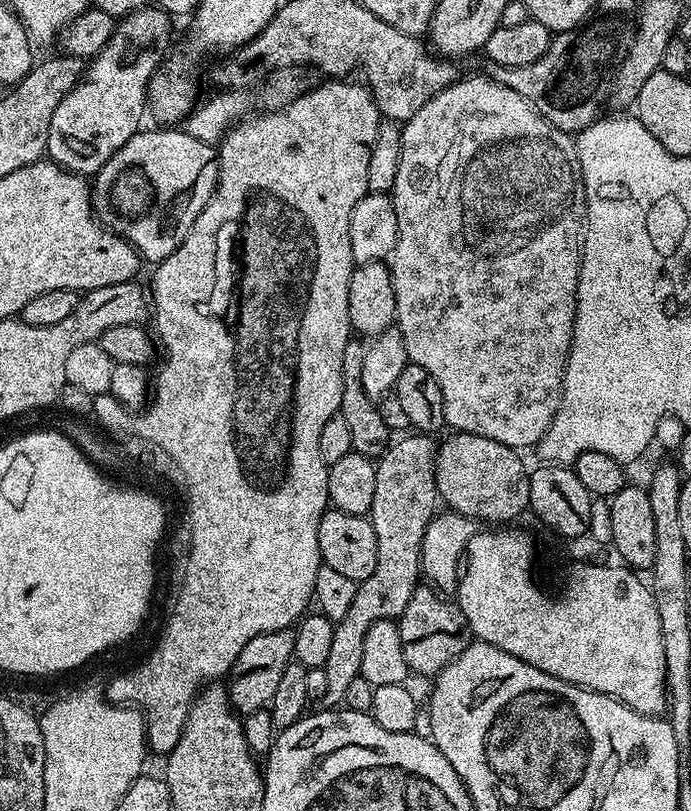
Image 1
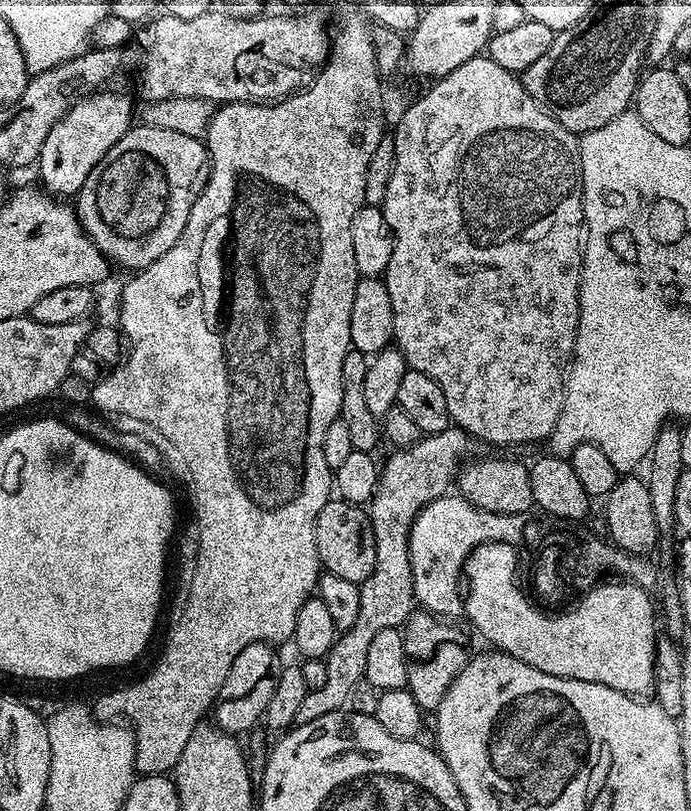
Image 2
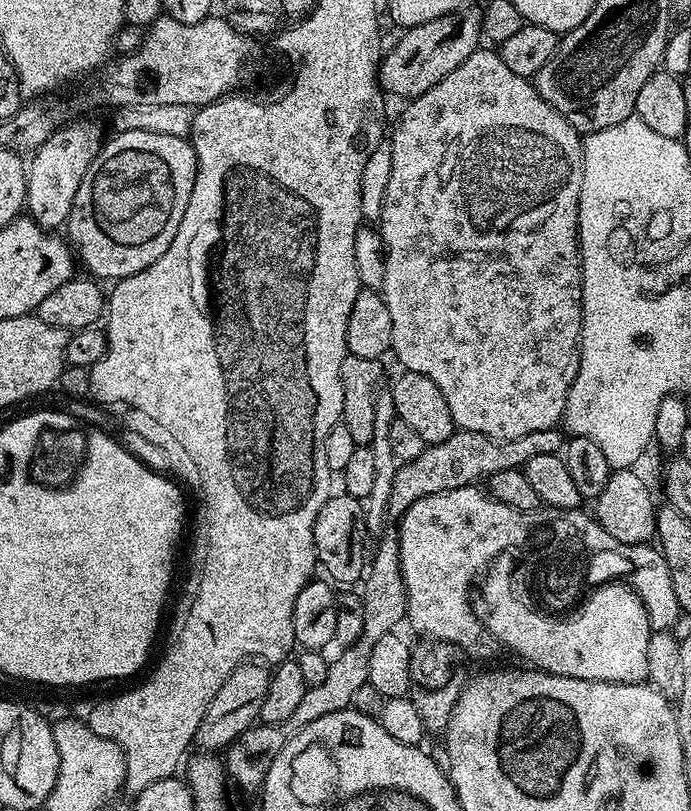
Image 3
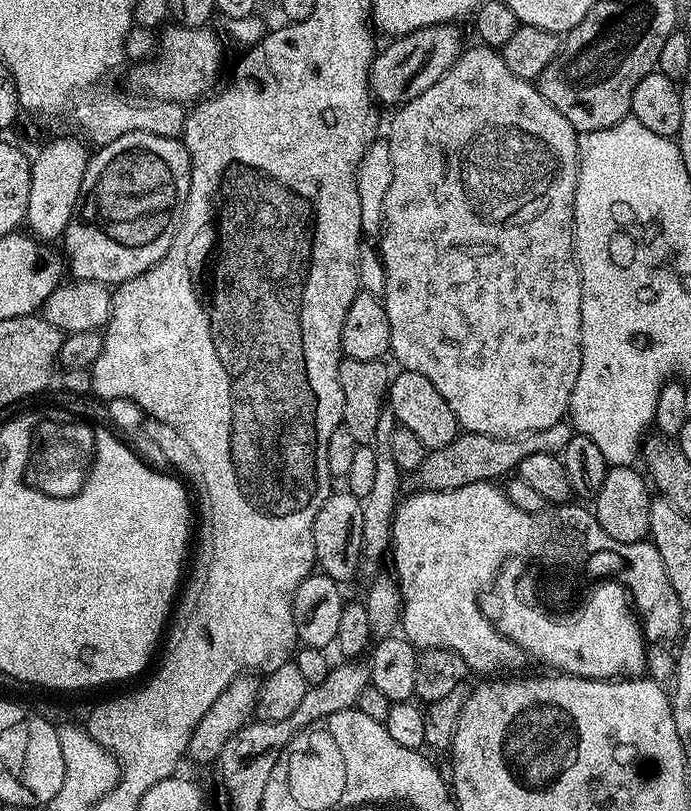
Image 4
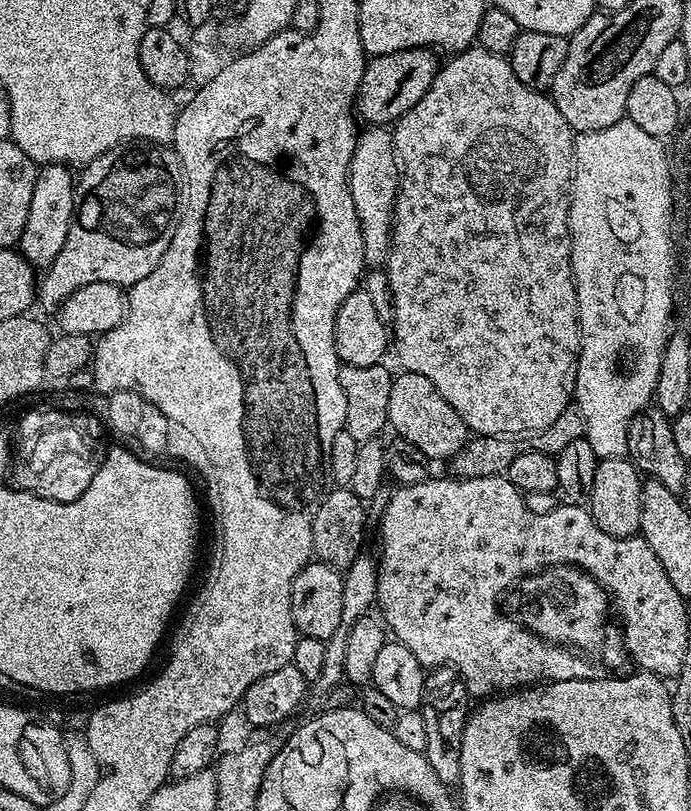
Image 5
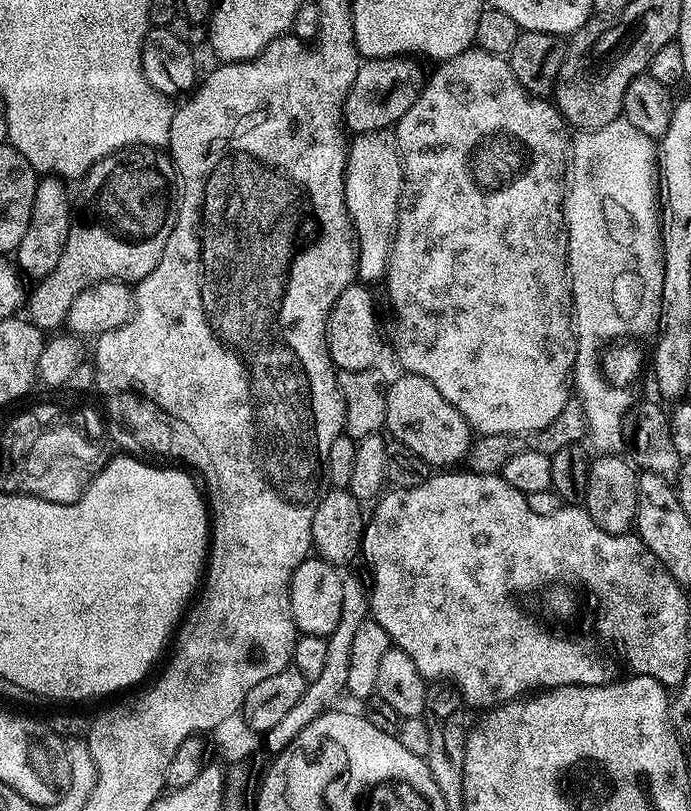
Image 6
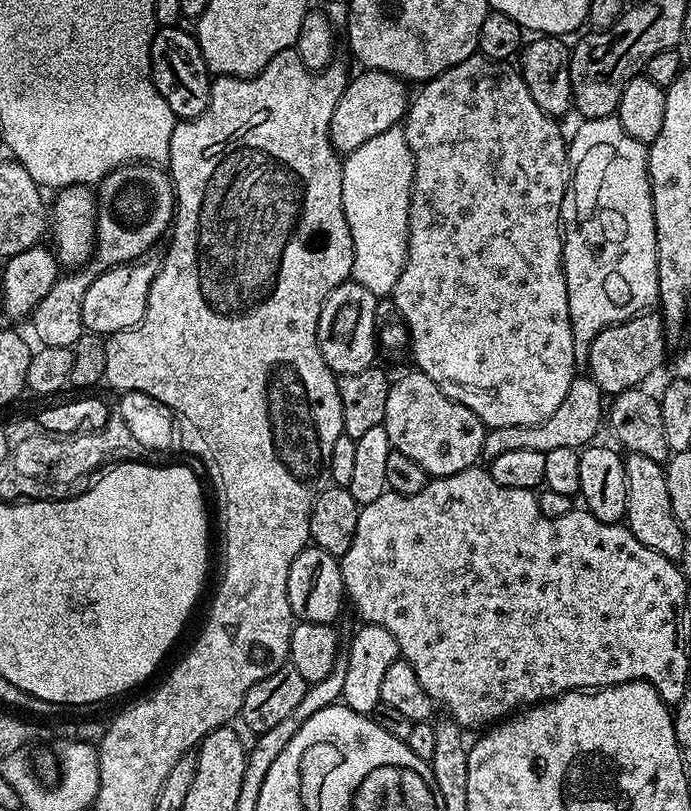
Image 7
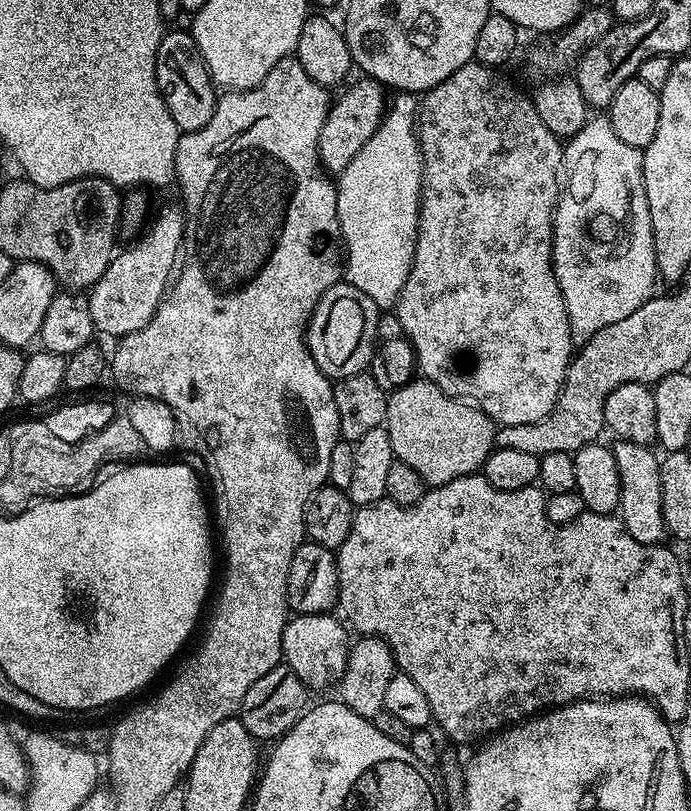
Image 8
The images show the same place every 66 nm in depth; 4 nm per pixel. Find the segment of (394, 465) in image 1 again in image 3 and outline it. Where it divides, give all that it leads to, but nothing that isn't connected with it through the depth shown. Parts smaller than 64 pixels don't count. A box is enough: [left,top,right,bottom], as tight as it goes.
[223,427,565,793]

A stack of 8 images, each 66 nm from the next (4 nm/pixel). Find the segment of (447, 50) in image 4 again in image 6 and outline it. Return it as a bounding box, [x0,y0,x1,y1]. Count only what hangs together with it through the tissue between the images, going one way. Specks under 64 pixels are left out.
[343,58,426,134]

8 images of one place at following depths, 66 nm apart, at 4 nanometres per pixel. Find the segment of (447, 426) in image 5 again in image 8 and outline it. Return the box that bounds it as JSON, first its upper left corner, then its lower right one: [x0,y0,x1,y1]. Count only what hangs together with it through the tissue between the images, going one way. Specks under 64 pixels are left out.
[386,378,498,486]

